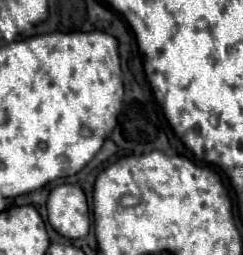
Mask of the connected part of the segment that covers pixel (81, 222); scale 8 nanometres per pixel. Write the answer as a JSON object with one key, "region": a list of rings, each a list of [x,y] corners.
{"region":[[[57,185],[47,199],[51,227],[69,239],[79,239],[89,233],[89,207],[79,185]]]}

